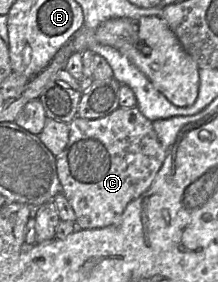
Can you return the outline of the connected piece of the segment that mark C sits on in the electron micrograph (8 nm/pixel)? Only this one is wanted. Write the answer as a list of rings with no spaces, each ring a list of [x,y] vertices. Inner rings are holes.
[[[119,106],[109,115],[94,120],[83,119],[76,116],[69,124],[69,126],[69,141],[64,151],[56,157],[56,163],[58,178],[62,186],[62,192],[69,200],[76,215],[76,221],[74,222],[76,225],[76,229],[95,229],[118,225],[121,221],[122,214],[126,209],[127,205],[132,200],[143,194],[153,182],[158,170],[160,169],[163,161],[165,160],[166,152],[168,149],[165,149],[159,142],[157,135],[153,129],[152,121],[146,118],[136,106],[132,108],[122,108]]]

